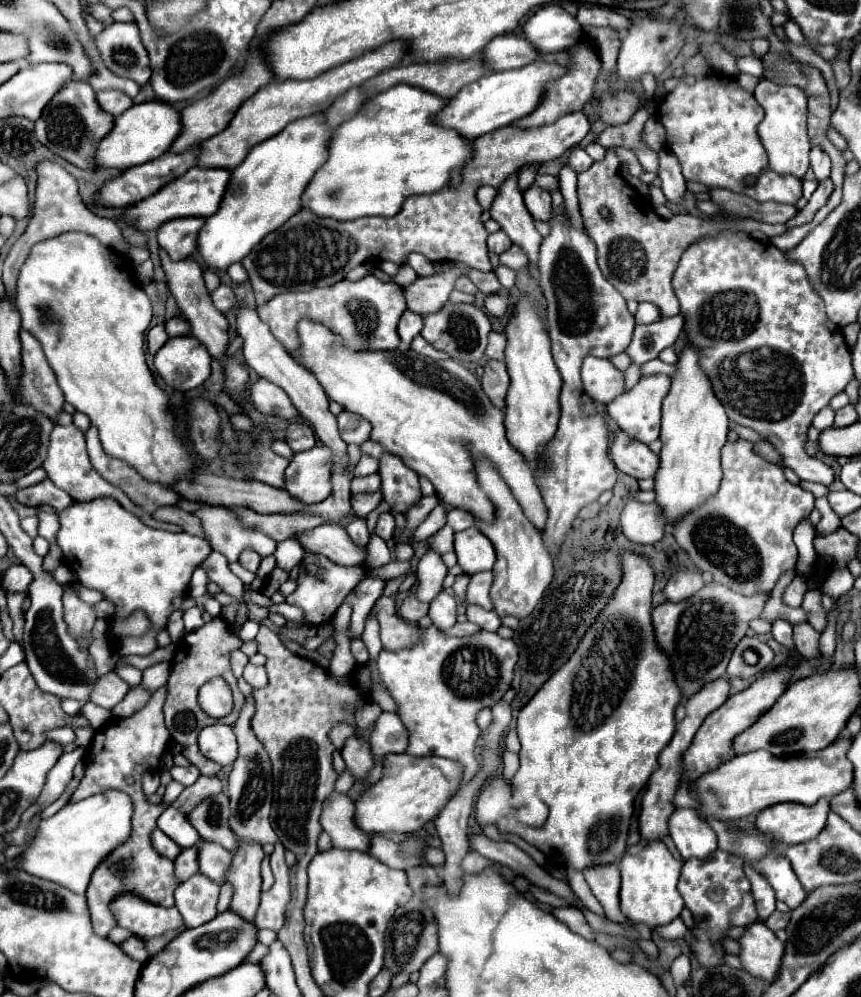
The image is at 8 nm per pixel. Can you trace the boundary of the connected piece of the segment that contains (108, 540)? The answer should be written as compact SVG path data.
M100 497L88 503L72 503L68 511L58 513L60 517L60 531L58 531L58 545L64 555L64 563L76 571L78 581L88 589L98 589L106 595L108 601L116 603L116 617L128 615L128 611L144 609L150 621L156 627L164 627L172 609L172 599L184 595L194 569L200 565L202 559L212 551L206 539L194 537L188 533L168 533L146 527L134 513L126 511L116 499Z

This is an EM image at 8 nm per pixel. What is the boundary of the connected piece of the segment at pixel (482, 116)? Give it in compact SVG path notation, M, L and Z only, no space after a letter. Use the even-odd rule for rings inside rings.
M540 61L540 63L530 63L518 69L488 73L480 77L478 81L462 87L458 95L452 97L446 103L446 107L434 115L434 123L446 129L454 129L458 131L458 135L472 141L478 135L510 125L512 121L518 121L520 117L526 117L528 113L532 113L544 93L546 79L558 79L564 71L566 69L560 65L550 65L550 63Z

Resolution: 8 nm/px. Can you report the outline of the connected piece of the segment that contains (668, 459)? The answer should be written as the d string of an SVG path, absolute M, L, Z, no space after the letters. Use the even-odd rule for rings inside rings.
M692 343L684 345L676 361L676 371L670 379L670 391L662 401L660 469L654 477L656 501L666 509L668 525L718 491L718 483L722 479L720 449L726 443L730 423L724 405L714 395L708 375L700 367L700 353Z

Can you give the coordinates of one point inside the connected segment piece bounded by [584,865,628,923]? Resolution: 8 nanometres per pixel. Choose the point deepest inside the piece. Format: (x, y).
(604, 880)

